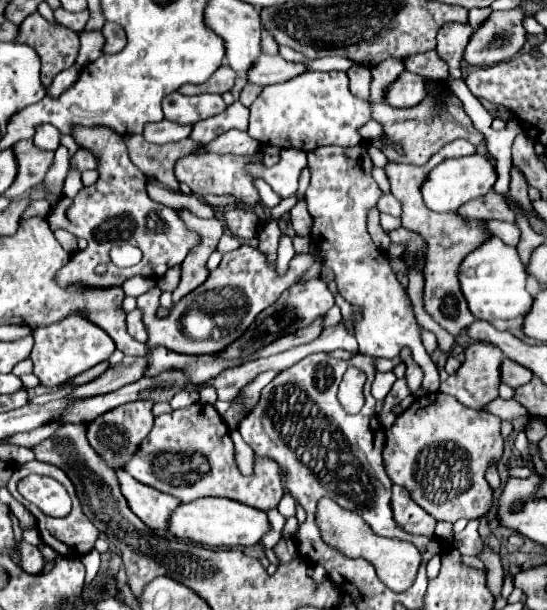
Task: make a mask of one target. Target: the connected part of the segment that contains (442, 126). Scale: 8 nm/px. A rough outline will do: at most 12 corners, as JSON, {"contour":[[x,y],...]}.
{"contour":[[451,90],[413,108],[373,104],[373,120],[405,154],[391,162],[425,164],[457,138],[485,140]]}

